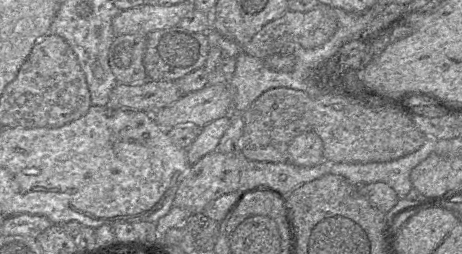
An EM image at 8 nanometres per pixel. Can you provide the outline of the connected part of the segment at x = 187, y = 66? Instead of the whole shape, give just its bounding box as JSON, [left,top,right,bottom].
[143,26,209,81]

